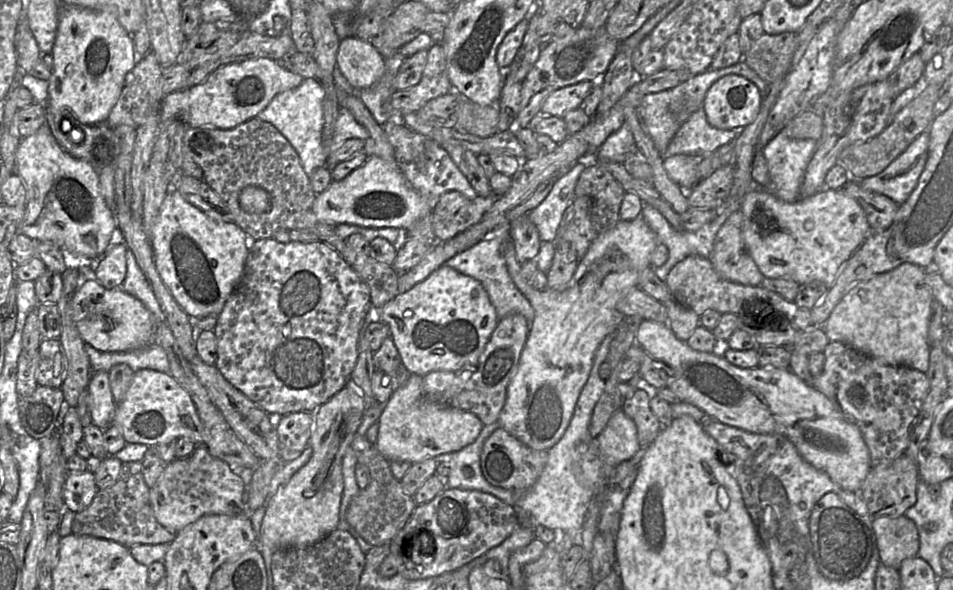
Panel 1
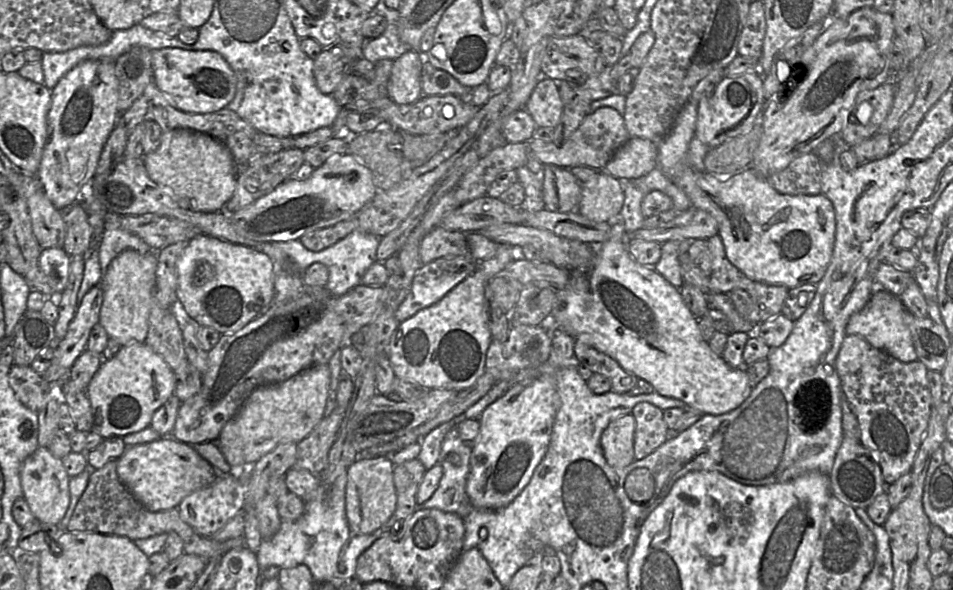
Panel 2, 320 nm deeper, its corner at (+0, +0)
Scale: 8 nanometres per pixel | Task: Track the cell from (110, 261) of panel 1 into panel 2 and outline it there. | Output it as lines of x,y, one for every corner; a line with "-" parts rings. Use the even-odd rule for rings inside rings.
100,283
93,286
77,307
65,337
54,350
54,357
43,378
49,383
67,380
77,358
84,352
93,326
99,323
103,302

